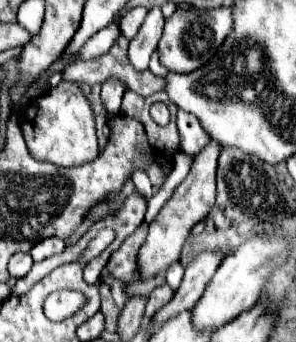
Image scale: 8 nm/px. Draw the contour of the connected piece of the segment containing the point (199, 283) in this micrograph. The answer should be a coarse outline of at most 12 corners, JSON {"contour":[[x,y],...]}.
{"contour":[[203,251],[185,267],[181,287],[153,317],[163,321],[195,307],[225,255]]}

